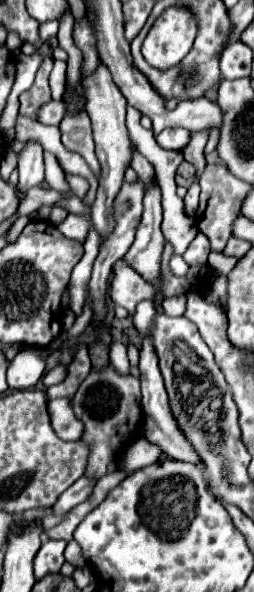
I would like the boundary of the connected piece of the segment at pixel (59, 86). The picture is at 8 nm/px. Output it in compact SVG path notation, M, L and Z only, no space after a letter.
M54 60L54 68L50 74L50 88L52 88L52 98L62 102L66 90L66 62Z

